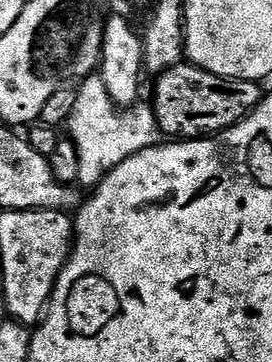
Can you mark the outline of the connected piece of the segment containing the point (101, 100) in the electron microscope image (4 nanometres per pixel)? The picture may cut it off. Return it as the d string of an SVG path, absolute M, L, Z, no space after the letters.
M93 73L80 82L80 89L71 109L69 119L69 139L74 143L78 155L78 177L76 182L86 189L96 188L103 177L119 163L137 154L139 150L149 149L160 144L163 139L158 120L155 119L152 104L141 101L126 109L114 104L100 74Z

